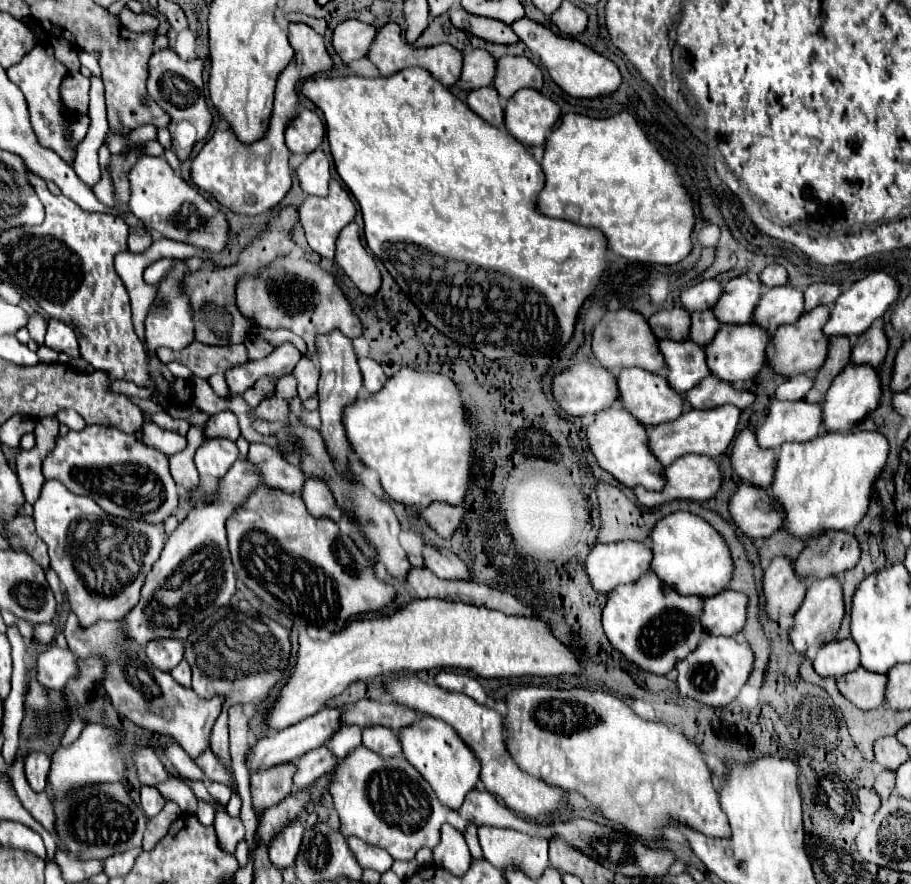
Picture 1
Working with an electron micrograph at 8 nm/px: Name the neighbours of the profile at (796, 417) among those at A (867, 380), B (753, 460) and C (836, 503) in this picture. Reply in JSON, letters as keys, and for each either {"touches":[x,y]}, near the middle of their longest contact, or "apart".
{"A":{"touches":[821,417]},"B":{"touches":[760,446]},"C":{"touches":[798,442]}}

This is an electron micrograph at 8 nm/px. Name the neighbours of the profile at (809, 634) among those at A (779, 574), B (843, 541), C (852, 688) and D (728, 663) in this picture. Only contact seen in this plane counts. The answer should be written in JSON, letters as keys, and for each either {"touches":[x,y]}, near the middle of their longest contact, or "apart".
{"A":{"touches":[803,599]},"B":{"touches":[822,578]},"C":"apart","D":"apart"}

